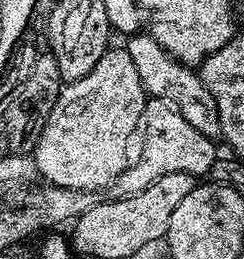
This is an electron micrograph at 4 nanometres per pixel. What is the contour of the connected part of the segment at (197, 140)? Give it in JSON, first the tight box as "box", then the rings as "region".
{"box":[105,97,217,199],"region":[[[148,97],[147,114],[159,114],[151,123],[146,123],[143,134],[143,147],[139,150],[139,159],[132,161],[126,170],[117,176],[117,180],[107,187],[105,194],[108,199],[128,198],[137,192],[145,192],[153,180],[161,180],[169,172],[189,172],[196,176],[207,176],[211,173],[211,166],[215,163],[217,151],[216,143],[209,136],[197,132],[181,112],[177,112],[174,106],[162,102],[160,98]]]}

